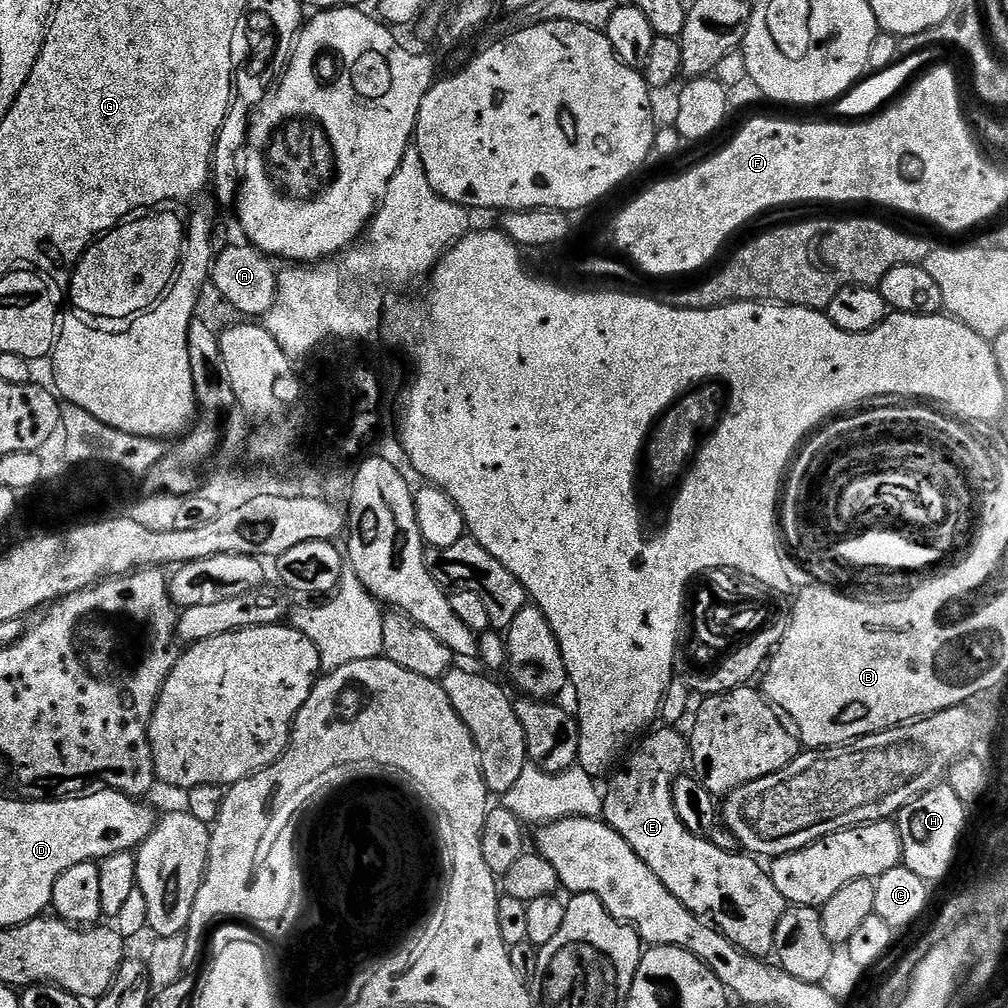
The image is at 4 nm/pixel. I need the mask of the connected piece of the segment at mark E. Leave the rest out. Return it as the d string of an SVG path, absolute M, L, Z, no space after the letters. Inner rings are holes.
M672 726L649 731L623 761L624 769L622 764L607 781L602 819L630 842L634 854L658 874L662 886L666 886L682 906L711 922L749 956L771 957L786 902L759 859L740 852L718 850L711 839L695 836L683 825L675 810L672 784L685 771L684 763L687 765L689 760L690 744L685 733L683 736Z

